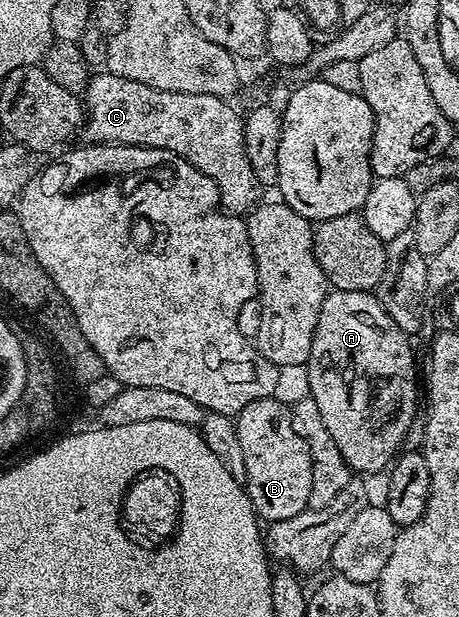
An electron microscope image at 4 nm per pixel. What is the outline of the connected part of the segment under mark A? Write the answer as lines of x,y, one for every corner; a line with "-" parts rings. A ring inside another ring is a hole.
334,290
327,293
320,308
312,352
305,362
310,385
309,398
316,400
324,428
336,442
340,456
351,471
370,474
382,465
385,467
395,457
399,449
397,446
410,428
410,421
414,418
414,404
420,400
420,388
414,384
414,350
406,338
409,338
407,331
401,330
388,316
388,312
384,312
377,297
365,290

